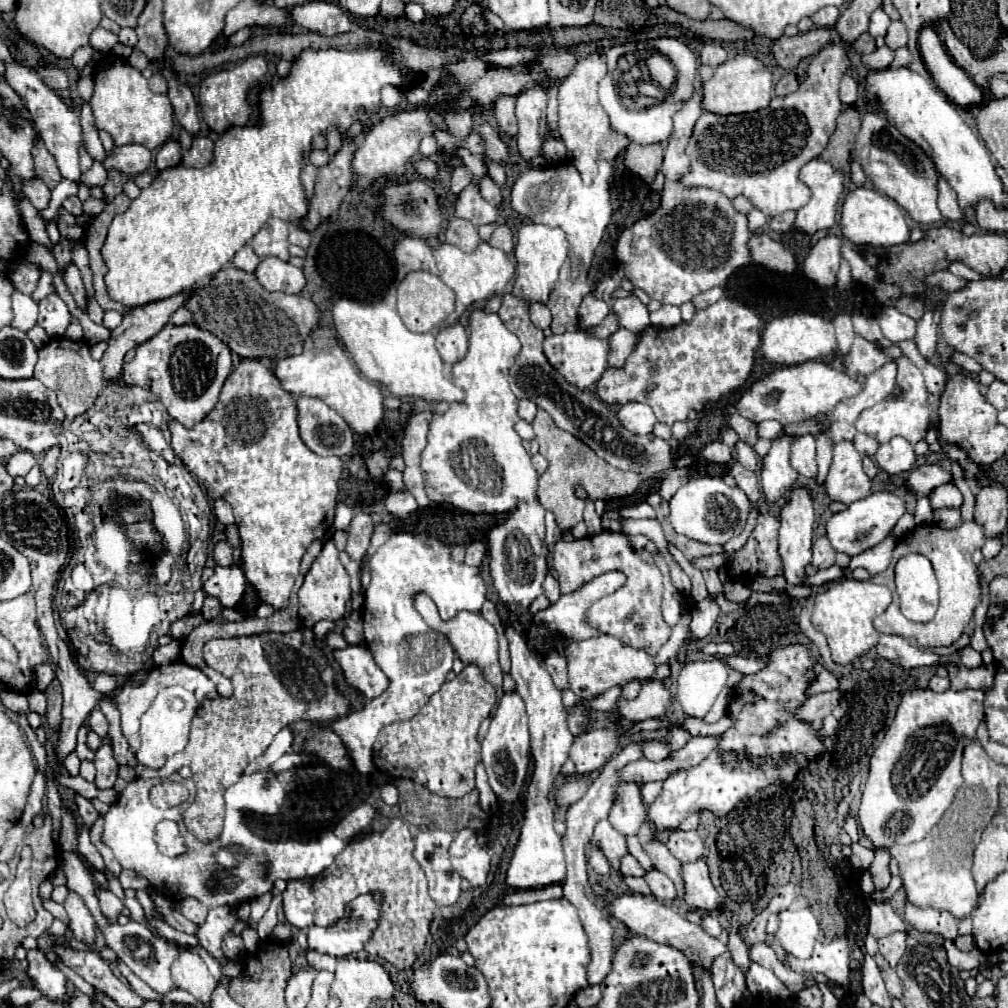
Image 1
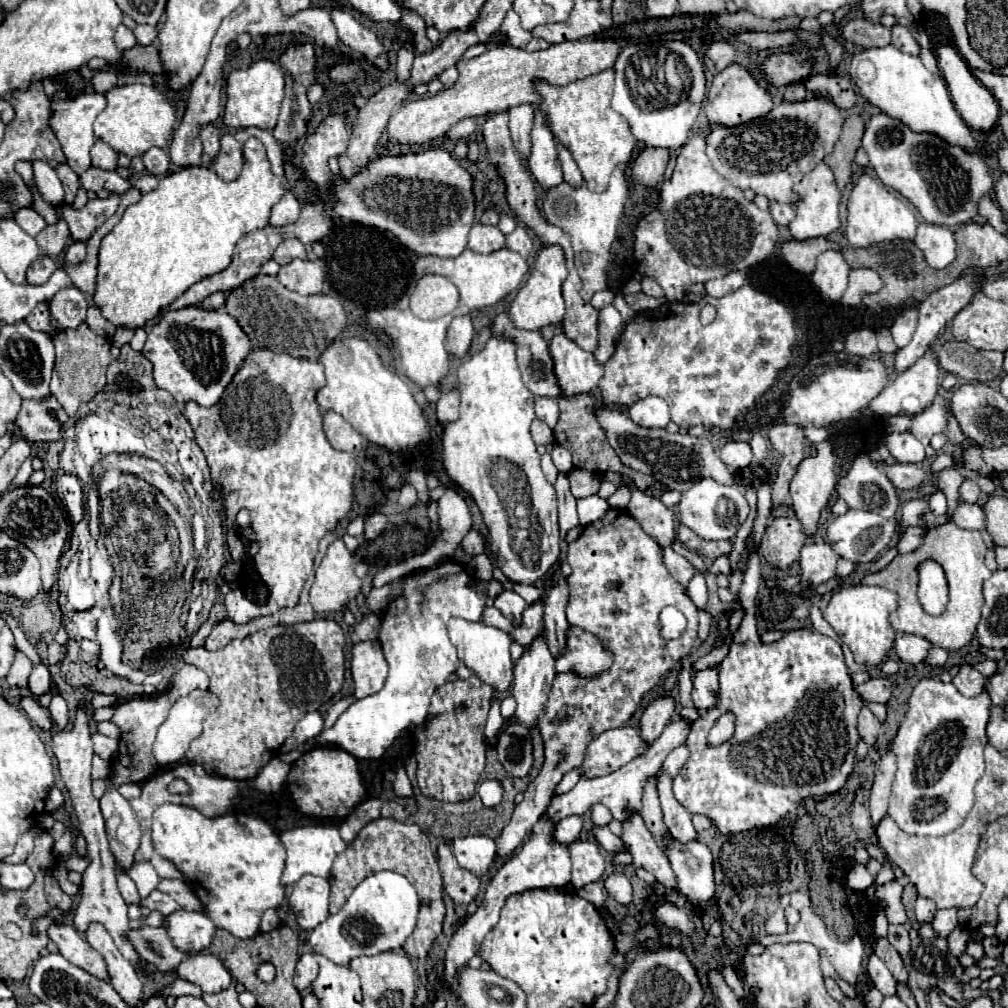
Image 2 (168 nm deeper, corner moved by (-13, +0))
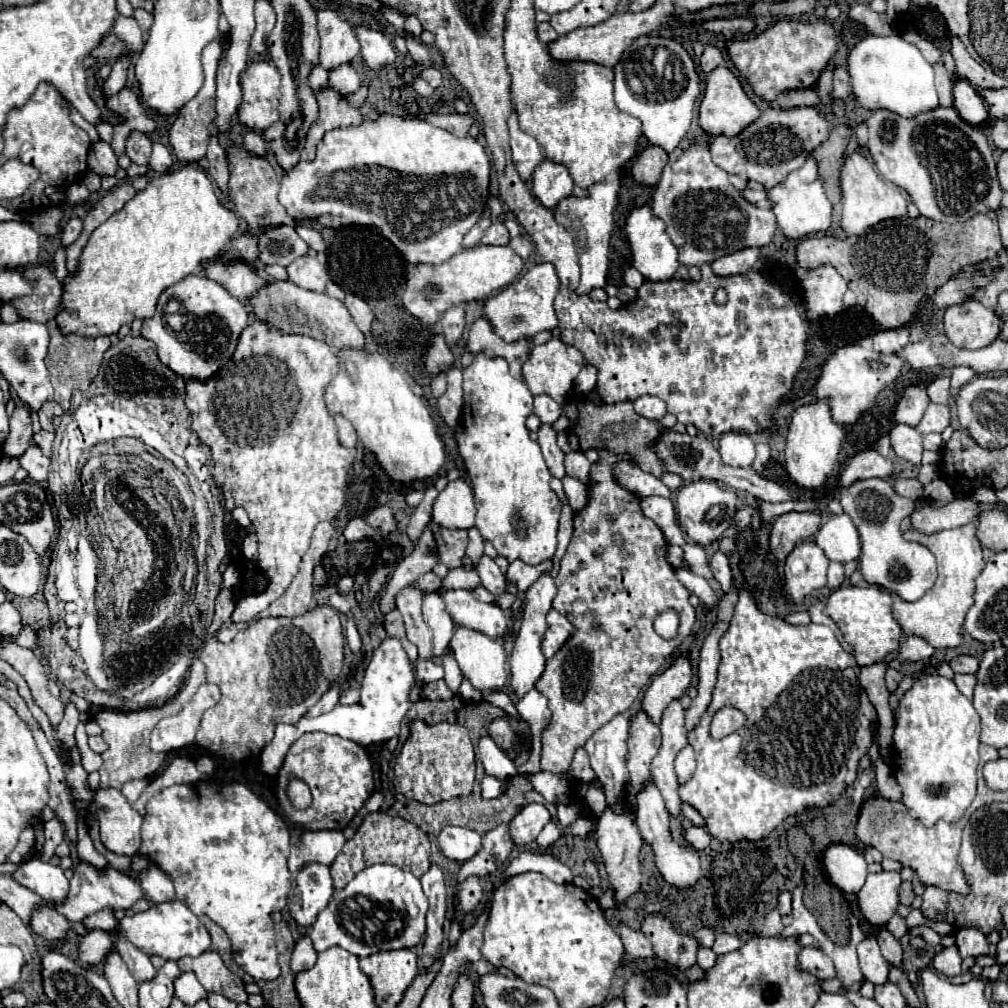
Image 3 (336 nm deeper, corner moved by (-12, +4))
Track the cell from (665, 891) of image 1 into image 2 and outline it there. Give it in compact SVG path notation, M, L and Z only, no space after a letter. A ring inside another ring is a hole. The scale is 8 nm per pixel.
M631 812L623 820L621 838L629 846L635 866L651 872L665 888L675 888L675 874L671 872L671 866L667 864L667 860L663 860L663 852L657 846L651 832L647 830L639 812Z

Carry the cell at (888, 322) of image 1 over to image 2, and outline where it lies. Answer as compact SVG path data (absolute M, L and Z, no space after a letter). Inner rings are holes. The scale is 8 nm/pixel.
M907 308L893 322L891 334L893 334L893 340L895 340L897 348L903 348L903 346L907 346L911 342L911 336L913 336L913 332L917 328L917 316L919 316L917 308Z

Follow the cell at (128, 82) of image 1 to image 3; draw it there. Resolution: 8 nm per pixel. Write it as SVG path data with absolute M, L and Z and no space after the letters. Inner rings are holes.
M124 88L116 96L108 98L106 106L114 114L122 116L122 122L114 126L114 138L110 144L116 156L122 156L126 152L126 136L130 136L130 132L138 130L150 136L156 130L156 120L148 114L146 106L140 100L140 94L132 88Z

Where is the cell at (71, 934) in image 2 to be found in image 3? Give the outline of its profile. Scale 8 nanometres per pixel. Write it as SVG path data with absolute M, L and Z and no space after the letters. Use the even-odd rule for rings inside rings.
M40 906L40 908L32 914L32 918L30 918L30 928L32 928L38 936L42 936L42 938L46 938L46 940L64 940L66 934L68 934L68 930L70 930L72 926L70 926L70 922L68 922L62 914L58 914L54 908L50 908L50 906Z

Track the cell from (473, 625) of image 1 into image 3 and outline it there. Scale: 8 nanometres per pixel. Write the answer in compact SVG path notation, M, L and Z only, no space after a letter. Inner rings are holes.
M456 626L456 632L450 640L450 648L454 652L454 658L458 660L460 664L460 670L464 674L466 680L472 682L474 688L478 690L484 690L484 692L492 692L492 690L498 690L506 684L508 680L508 654L504 650L504 646L500 642L496 642L494 638L478 632L478 630L470 630L470 628L462 628L462 626Z

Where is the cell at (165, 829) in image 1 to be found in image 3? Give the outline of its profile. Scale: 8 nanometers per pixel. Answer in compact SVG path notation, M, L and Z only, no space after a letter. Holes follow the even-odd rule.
M198 782L190 786L170 786L152 796L146 804L140 854L148 854L156 866L170 874L176 898L186 902L196 916L206 914L226 930L232 940L234 960L244 972L254 980L276 980L280 976L270 914L286 906L292 886L286 866L290 854L290 832L284 820L264 800L242 784L218 786L214 782Z

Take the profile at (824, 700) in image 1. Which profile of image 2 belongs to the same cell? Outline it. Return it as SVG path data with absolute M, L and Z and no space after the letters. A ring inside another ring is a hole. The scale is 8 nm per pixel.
M885 676L871 678L869 682L855 686L855 690L867 702L883 702L885 704L891 698L891 682Z

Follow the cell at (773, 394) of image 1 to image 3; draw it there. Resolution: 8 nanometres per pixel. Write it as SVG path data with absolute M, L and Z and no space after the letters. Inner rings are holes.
M874 335L870 337L867 342L863 339L832 352L816 380L816 400L830 400L830 414L834 416L836 424L852 424L862 412L866 412L872 406L876 396L898 378L904 366L904 360L896 354L884 356L874 352Z

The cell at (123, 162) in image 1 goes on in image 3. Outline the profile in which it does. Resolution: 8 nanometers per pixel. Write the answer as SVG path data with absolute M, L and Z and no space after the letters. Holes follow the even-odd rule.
M154 144L148 166L154 172L158 172L158 174L166 174L170 170L170 166L172 166L172 154L170 154L170 150L166 146L162 146L162 144Z

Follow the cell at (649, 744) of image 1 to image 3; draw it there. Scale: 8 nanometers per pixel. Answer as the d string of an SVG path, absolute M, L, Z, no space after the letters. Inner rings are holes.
M690 746L682 748L676 756L676 774L678 774L678 782L684 784L692 774L694 774L694 768L696 768L696 760L694 760L694 750Z

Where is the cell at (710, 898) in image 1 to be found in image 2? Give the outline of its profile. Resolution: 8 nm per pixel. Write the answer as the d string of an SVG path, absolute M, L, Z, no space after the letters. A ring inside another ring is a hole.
M669 836L669 842L663 848L675 876L677 892L695 900L707 902L715 896L713 884L713 856L711 850L701 842L679 842Z

